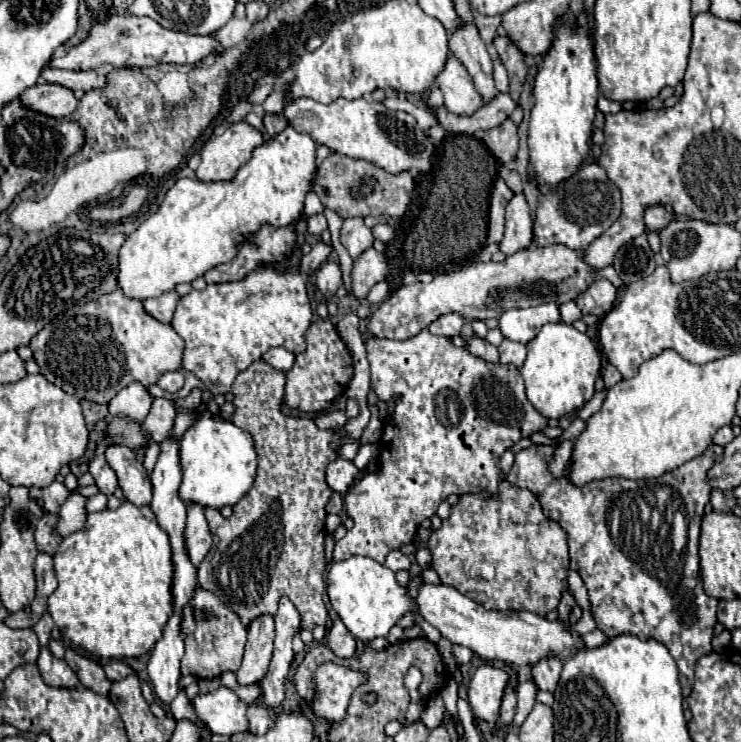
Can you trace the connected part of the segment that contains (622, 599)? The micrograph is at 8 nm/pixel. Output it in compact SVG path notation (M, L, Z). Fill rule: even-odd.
M530 446L514 456L514 464L506 480L514 486L528 488L534 492L542 504L544 514L558 522L566 534L568 534L568 546L570 546L570 560L576 560L578 574L582 576L592 604L592 614L596 620L596 626L608 636L618 634L636 634L640 638L656 638L660 640L672 654L672 658L678 664L680 672L680 686L682 694L688 696L694 684L694 666L700 656L708 654L712 650L710 640L716 624L716 604L718 600L712 600L704 594L700 578L698 576L686 576L700 572L698 568L698 536L700 536L700 520L704 514L704 506L710 500L710 486L706 482L708 468L722 456L722 446L712 446L708 452L700 454L698 458L682 464L680 468L666 472L662 476L662 482L658 480L626 480L626 478L606 478L592 482L590 486L572 486L564 476L554 480L548 472L548 462L554 454L554 446ZM682 512L686 522L686 542L676 552L674 550L674 514ZM672 576L678 576L678 582L668 584L666 580L672 580ZM684 600L690 602L694 608L694 616L686 616L688 608Z

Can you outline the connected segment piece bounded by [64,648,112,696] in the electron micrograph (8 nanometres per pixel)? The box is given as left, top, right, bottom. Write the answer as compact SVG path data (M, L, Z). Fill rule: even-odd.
M72 648L66 650L66 656L64 660L68 662L68 666L76 672L76 676L80 678L82 686L96 692L96 694L102 694L102 696L108 696L110 692L110 686L112 682L106 678L102 666L90 658L84 658L80 656L78 652L74 652Z

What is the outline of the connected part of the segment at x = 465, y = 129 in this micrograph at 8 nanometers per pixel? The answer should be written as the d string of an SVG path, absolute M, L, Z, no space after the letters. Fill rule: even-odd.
M498 94L494 102L482 106L470 118L458 118L456 114L450 114L446 108L432 110L432 114L438 116L440 126L454 134L474 134L478 130L490 130L494 126L500 126L506 118L510 118L514 108L518 108L518 102L512 100L510 94Z

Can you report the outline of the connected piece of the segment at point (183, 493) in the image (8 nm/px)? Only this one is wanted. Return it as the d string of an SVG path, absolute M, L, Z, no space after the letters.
M200 416L194 426L190 426L184 436L178 442L180 446L180 468L182 468L182 484L178 490L178 496L184 504L198 504L202 508L224 508L234 506L250 488L256 476L256 450L250 434L240 430L228 420L216 420L216 418L204 418Z

